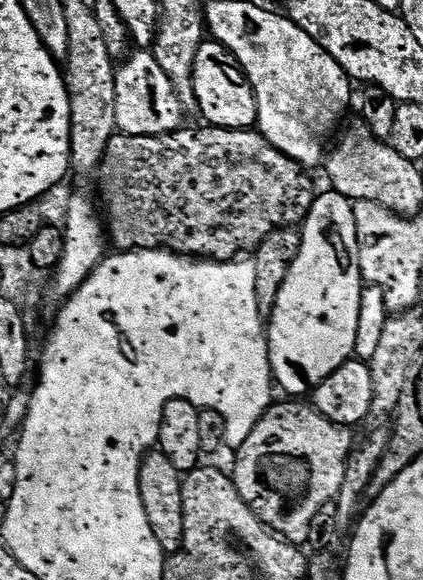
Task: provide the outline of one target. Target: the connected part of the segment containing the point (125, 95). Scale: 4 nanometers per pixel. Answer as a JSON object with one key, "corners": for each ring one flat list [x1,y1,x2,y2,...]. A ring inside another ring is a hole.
{"corners":[[135,50,126,61,117,68,115,77,117,130,124,135,169,135,179,130,184,118,182,102,172,81,168,81,168,73,160,69,153,50]]}

